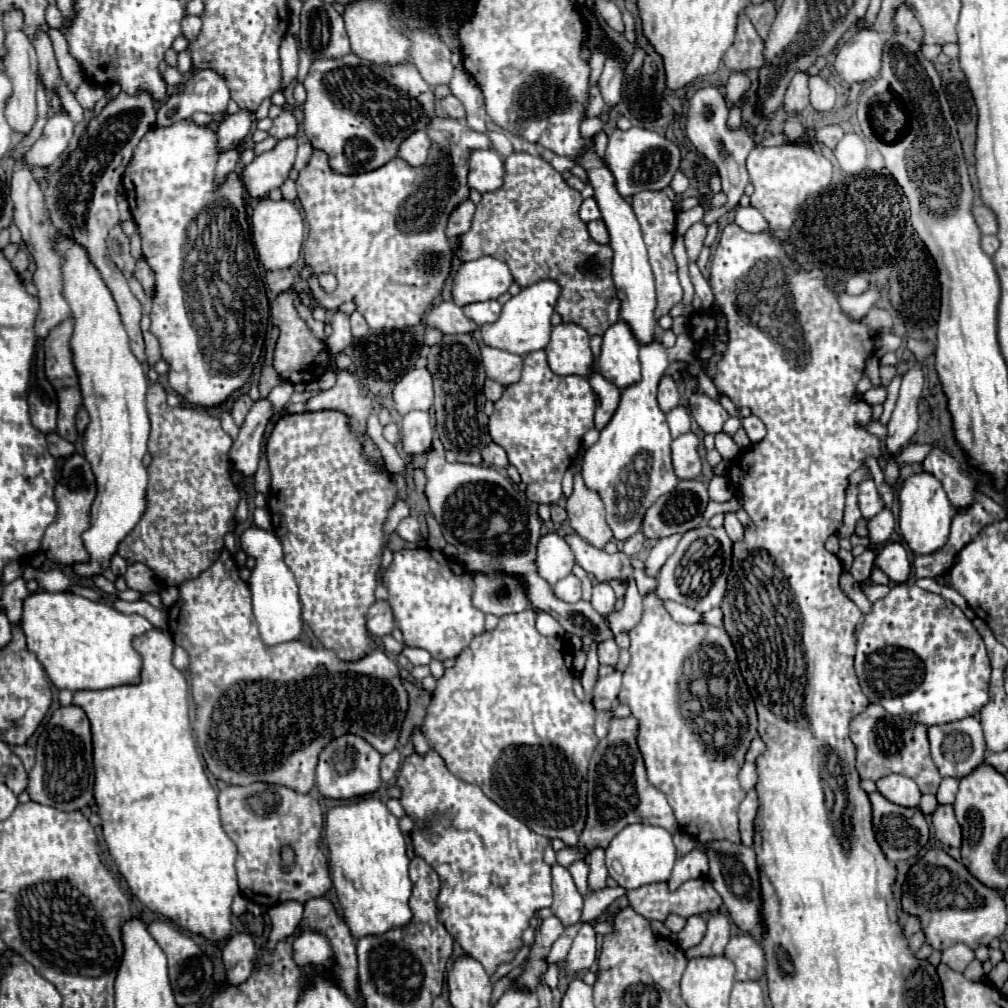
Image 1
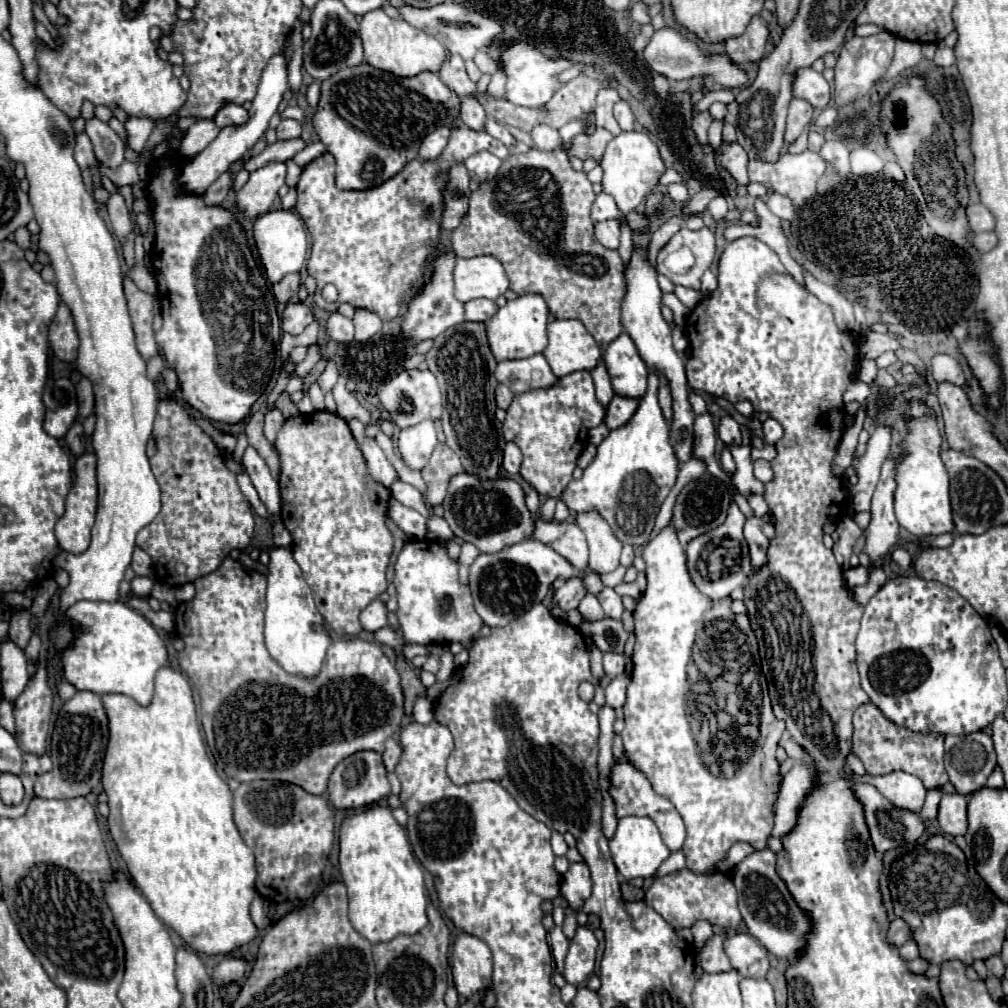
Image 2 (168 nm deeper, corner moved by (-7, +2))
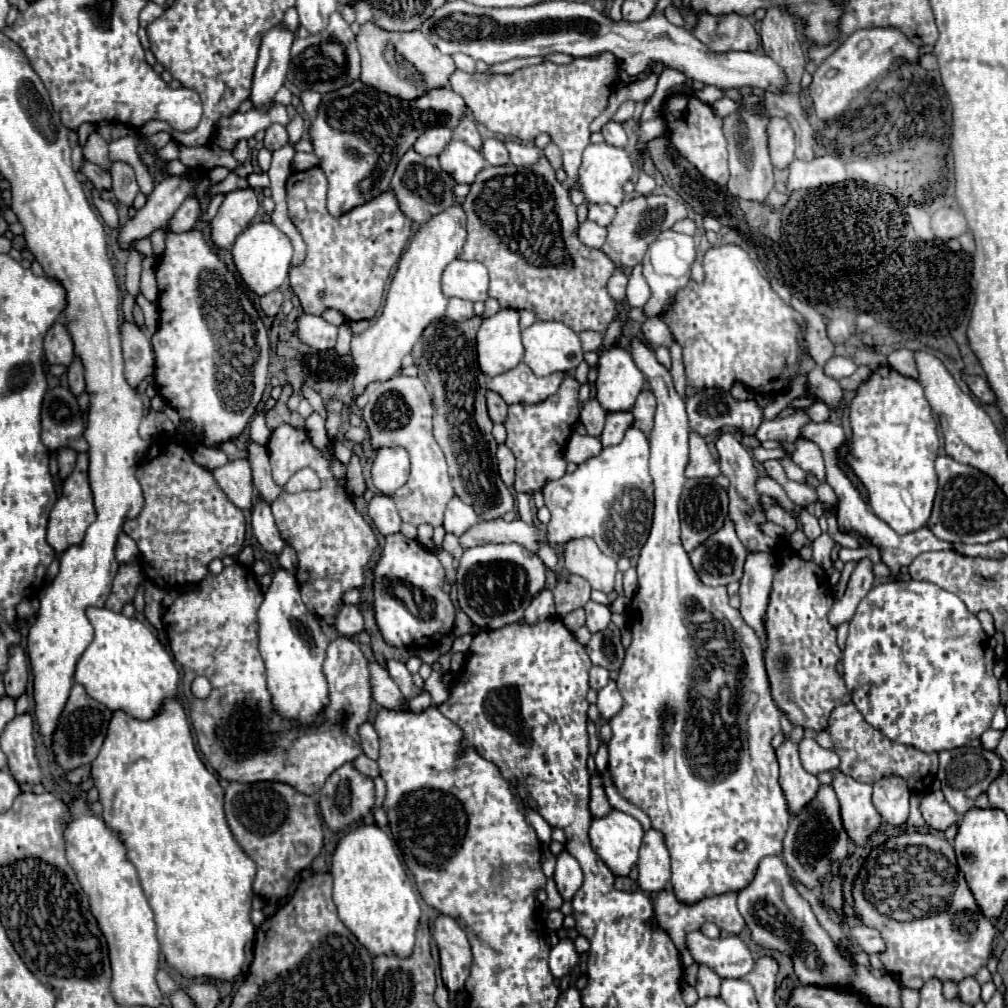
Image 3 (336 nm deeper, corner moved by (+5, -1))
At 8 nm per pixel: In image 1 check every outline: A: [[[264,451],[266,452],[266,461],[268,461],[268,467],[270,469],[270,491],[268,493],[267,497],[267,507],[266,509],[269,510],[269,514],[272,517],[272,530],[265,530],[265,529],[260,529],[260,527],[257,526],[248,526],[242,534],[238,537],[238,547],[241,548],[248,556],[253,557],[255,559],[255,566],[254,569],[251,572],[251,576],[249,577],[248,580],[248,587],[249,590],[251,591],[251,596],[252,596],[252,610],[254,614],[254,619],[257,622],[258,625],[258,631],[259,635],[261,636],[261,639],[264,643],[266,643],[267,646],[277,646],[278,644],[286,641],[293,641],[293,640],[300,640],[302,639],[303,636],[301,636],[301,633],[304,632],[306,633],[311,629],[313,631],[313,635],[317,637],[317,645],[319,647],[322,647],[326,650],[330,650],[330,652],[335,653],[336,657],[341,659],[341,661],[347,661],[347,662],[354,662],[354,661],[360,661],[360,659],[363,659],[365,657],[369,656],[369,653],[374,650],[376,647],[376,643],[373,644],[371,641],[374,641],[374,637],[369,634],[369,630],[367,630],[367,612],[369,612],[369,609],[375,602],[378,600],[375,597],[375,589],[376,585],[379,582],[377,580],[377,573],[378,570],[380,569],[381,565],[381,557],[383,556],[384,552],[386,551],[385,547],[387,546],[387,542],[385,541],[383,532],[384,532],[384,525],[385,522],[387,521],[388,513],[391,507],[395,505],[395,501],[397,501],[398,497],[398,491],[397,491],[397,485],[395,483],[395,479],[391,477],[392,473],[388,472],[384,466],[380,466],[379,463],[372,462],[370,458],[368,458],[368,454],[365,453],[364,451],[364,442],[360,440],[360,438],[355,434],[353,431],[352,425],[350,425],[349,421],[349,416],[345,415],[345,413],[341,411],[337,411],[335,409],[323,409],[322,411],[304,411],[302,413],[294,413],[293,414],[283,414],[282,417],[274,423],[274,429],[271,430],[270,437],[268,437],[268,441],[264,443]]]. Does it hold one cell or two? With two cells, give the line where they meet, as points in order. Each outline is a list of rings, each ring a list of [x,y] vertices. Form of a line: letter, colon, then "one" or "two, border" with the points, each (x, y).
A: two, border (271, 530), (281, 545), (284, 563), (296, 582), (301, 621), (306, 628)

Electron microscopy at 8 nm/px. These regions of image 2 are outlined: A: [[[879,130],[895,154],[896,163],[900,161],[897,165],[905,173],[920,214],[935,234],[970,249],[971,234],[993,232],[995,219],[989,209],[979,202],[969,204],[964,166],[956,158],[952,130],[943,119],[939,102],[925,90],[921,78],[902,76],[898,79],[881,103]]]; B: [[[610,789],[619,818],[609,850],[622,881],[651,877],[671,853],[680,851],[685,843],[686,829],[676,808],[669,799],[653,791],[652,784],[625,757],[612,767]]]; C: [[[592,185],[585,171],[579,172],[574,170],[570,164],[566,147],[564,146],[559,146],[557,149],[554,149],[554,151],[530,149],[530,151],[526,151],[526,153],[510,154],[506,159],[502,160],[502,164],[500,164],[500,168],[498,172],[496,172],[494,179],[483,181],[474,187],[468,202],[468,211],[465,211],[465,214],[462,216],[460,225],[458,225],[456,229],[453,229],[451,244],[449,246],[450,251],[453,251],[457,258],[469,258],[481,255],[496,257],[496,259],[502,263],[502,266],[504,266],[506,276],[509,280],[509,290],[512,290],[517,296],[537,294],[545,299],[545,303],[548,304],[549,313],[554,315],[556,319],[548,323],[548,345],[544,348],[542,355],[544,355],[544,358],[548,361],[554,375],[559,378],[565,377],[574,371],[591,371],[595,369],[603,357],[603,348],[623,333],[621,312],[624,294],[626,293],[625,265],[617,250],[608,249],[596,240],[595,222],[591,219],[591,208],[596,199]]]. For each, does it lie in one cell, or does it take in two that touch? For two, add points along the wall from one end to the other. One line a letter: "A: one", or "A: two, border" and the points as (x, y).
A: two, border (968, 203), (965, 206), (965, 216), (970, 234)
B: two, border (619, 818), (630, 814), (646, 815), (655, 824), (664, 845), (671, 852)
C: two, border (556, 319), (577, 319), (587, 332), (603, 347)

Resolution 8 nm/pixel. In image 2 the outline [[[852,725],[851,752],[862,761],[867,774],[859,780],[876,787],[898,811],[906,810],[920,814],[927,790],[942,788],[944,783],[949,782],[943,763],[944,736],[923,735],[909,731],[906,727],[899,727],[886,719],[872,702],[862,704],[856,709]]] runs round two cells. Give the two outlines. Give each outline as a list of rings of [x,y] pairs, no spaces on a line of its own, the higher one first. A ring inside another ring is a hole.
[[[872,702],[862,704],[856,709],[852,725],[851,752],[862,761],[867,776],[877,777],[894,771],[904,771],[920,778],[926,790],[942,788],[944,783],[949,782],[949,776],[943,763],[944,736],[939,734],[923,735],[909,731],[906,727],[899,727],[886,719]]]
[[[894,771],[877,777],[866,775],[859,780],[876,787],[898,811],[906,810],[920,814],[927,790],[916,775]]]

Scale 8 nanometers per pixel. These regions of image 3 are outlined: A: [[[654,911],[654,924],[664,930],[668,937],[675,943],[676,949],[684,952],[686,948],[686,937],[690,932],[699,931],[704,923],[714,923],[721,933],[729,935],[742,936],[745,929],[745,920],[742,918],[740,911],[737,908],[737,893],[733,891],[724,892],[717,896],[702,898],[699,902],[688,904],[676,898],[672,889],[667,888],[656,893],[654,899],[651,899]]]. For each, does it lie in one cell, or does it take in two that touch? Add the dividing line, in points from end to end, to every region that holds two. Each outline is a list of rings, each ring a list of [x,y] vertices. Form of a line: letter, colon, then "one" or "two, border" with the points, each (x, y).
A: one

